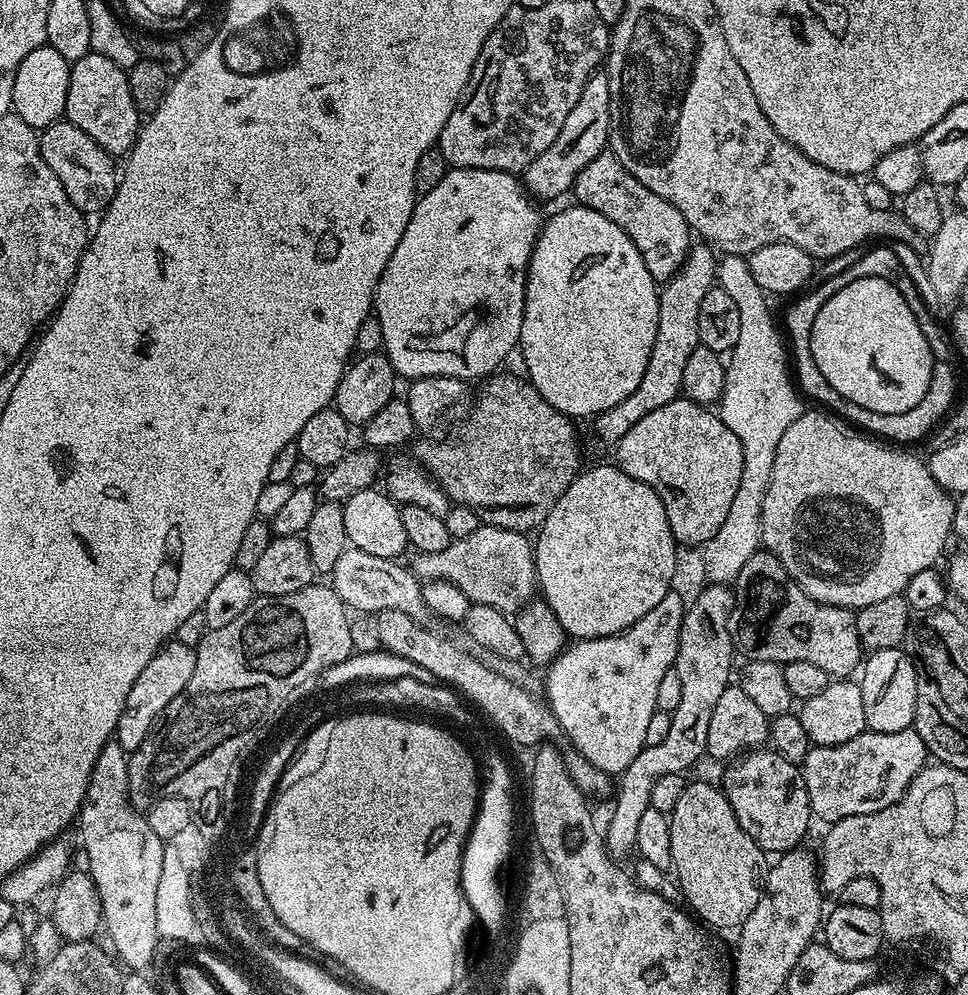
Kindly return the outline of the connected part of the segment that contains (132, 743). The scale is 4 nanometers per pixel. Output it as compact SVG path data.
M173 639L160 647L154 654L154 658L150 658L150 662L146 662L146 670L138 674L138 682L130 686L126 706L116 723L114 740L124 748L126 753L136 752L138 746L146 742L146 738L153 732L160 717L163 716L166 706L170 706L170 702L174 702L178 694L182 694L186 682L190 682L190 674L194 674L195 661L195 648Z

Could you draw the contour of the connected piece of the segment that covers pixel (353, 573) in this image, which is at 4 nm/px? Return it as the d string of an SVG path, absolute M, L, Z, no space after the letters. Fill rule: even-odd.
M351 546L342 554L342 558L338 558L338 562L334 562L330 587L336 591L340 601L352 610L357 608L360 612L371 614L401 611L415 618L422 617L426 612L422 584L413 571L408 569L407 572L396 560L374 558L374 554L366 554L366 550Z

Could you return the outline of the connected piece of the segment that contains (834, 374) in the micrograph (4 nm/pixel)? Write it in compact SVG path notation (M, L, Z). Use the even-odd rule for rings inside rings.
M867 276L858 278L849 284L843 284L829 298L826 306L822 306L822 310L818 310L810 334L810 350L814 354L814 362L818 362L818 370L822 370L822 378L826 378L826 382L830 382L830 386L834 386L834 390L838 390L838 394L842 394L842 398L846 398L850 402L858 402L858 406L862 406L867 412L902 414L906 410L910 410L910 406L918 406L918 402L922 402L922 394L926 394L926 390L930 386L934 357L926 342L926 334L922 334L922 326L918 326L918 318L912 313L912 306L908 299L900 293L899 287L893 281L886 278Z

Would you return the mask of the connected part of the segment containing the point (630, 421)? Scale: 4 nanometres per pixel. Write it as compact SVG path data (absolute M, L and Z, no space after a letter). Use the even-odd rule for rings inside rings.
M700 242L697 245L697 248L689 247L688 257L676 277L659 289L658 334L654 334L654 350L650 350L650 362L646 362L646 374L642 374L638 390L634 390L630 398L622 398L618 406L595 417L596 432L609 446L619 444L626 430L634 426L634 422L646 418L646 414L658 410L658 406L674 402L681 395L684 386L682 374L686 370L686 362L690 359L690 354L694 354L694 350L700 347L698 310L702 310L702 298L706 298L706 294L717 283L717 253L707 243Z

